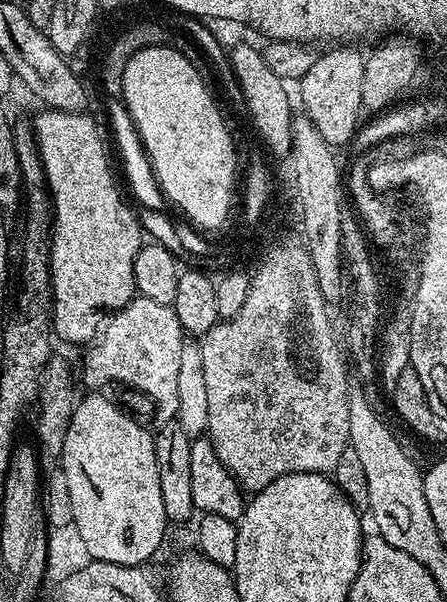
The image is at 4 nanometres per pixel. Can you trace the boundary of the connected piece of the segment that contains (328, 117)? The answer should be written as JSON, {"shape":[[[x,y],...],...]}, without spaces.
{"shape":[[[330,48],[330,51],[319,53],[317,60],[304,72],[297,83],[298,94],[302,97],[305,117],[316,124],[316,132],[324,136],[328,145],[341,148],[353,139],[359,125],[358,117],[364,114],[360,100],[360,84],[364,76],[363,51],[358,48]]]}

